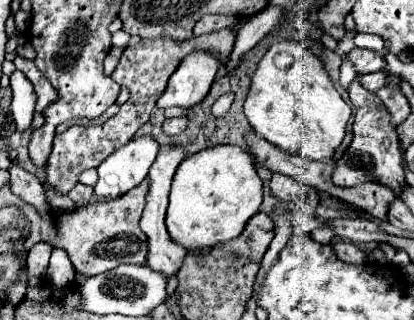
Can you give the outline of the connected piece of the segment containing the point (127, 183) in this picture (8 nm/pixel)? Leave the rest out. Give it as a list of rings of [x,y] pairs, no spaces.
[[[135,135],[133,139],[129,139],[97,167],[99,181],[95,185],[95,195],[125,195],[147,177],[157,151],[159,143],[151,135]]]

